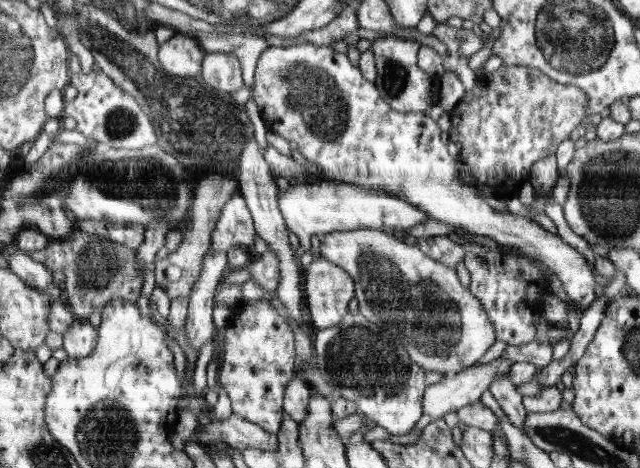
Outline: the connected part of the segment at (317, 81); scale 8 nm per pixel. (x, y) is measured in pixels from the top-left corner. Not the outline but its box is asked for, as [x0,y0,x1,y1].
[254,40,598,312]

